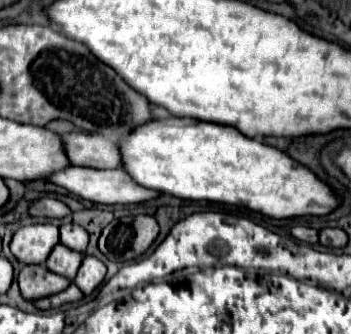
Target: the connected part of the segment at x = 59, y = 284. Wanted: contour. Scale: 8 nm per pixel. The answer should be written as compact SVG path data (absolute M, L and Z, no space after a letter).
M24 265L18 275L18 285L22 297L34 301L40 297L60 293L70 285L70 281L62 275L50 273L50 269L46 269L44 265Z

